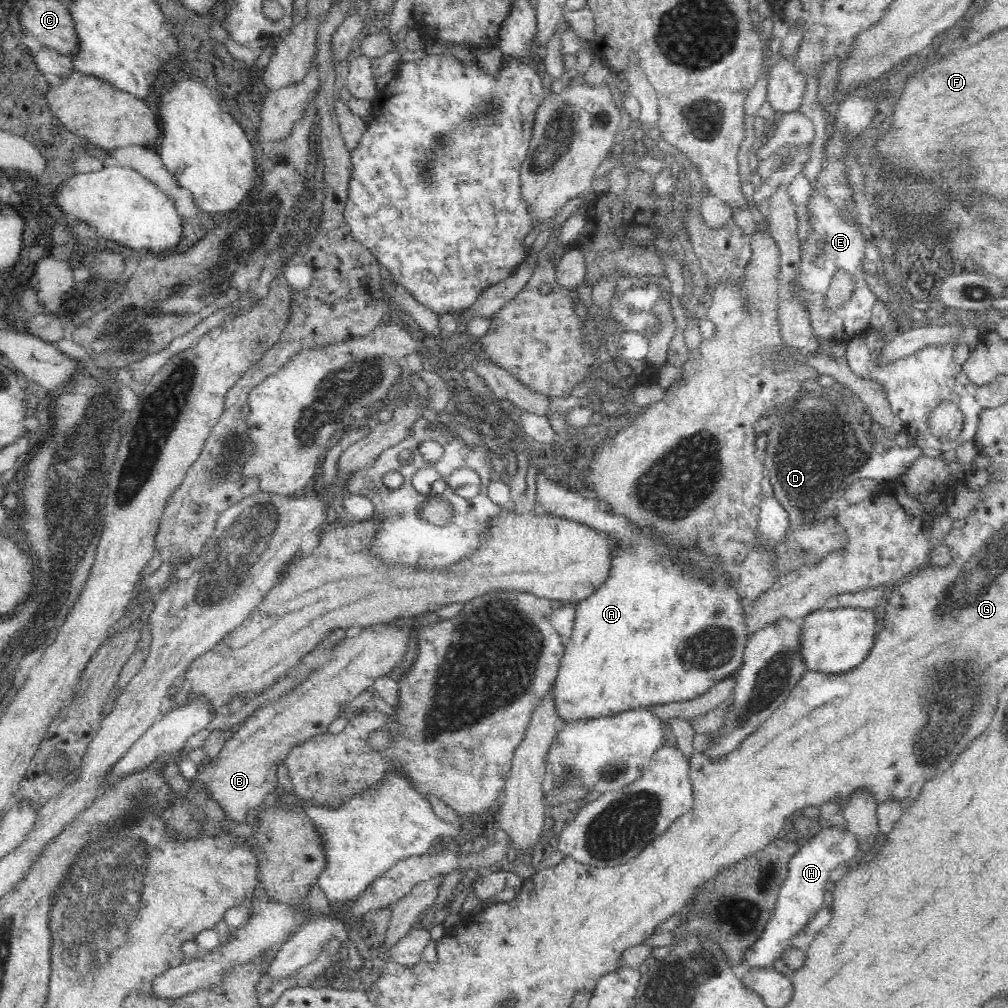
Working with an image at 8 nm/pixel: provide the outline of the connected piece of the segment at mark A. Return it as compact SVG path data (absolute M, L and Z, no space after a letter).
M538 471L536 480L536 502L540 504L544 512L554 515L563 519L574 520L578 523L588 525L602 533L608 533L614 543L616 543L616 550L612 552L612 560L610 560L610 572L608 576L594 592L582 601L576 603L577 613L574 628L569 638L565 643L565 651L561 660L561 665L555 680L554 688L554 701L556 701L556 711L560 722L570 721L586 721L596 718L601 718L609 715L618 715L619 713L631 710L648 707L659 706L659 704L668 704L672 702L687 702L699 698L705 694L714 685L723 682L726 678L730 677L740 670L743 663L743 652L745 644L747 643L747 628L745 625L745 607L746 604L741 596L737 593L737 587L731 584L731 580L724 573L725 568L719 562L712 559L712 556L706 556L703 552L695 550L695 548L678 549L677 546L667 546L667 544L660 544L657 538L652 536L647 530L637 528L633 522L630 522L624 516L614 514L606 508L597 498L585 498L579 491L571 491L564 485L564 481L553 481L548 479L541 471Z

